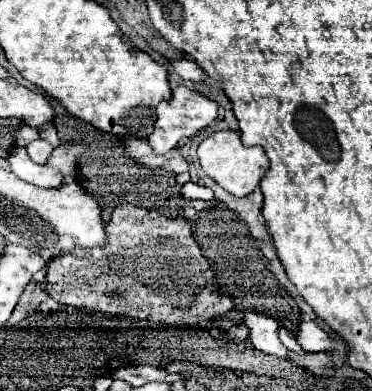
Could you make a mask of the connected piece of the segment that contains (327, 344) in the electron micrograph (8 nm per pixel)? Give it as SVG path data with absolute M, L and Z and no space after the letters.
M302 321L294 339L306 353L320 353L332 347L330 335L322 327L318 327L314 321Z

